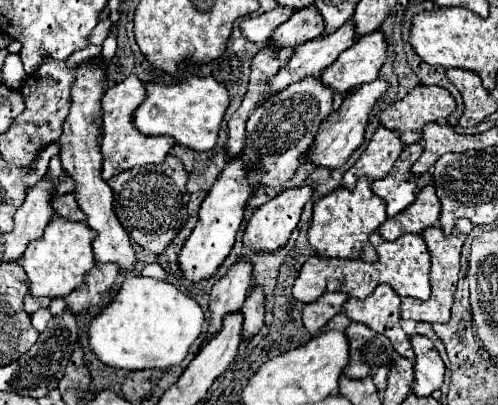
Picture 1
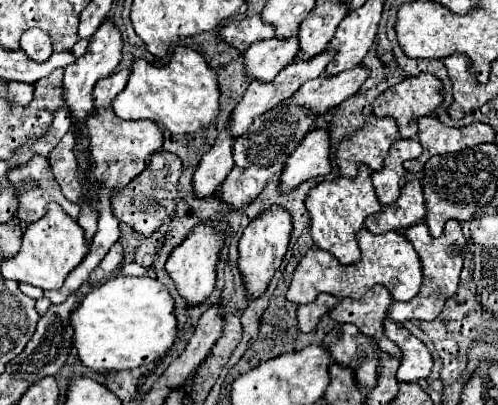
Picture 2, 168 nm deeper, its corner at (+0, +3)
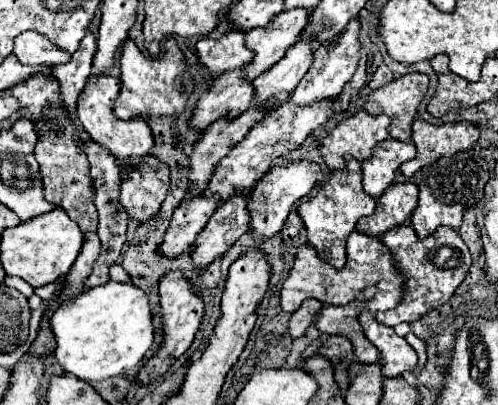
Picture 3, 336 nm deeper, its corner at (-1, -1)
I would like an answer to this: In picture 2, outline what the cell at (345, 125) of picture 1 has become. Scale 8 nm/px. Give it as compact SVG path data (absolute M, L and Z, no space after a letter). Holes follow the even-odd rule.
M315 129L289 155L281 171L279 191L289 193L313 177L325 177L329 171L329 129Z

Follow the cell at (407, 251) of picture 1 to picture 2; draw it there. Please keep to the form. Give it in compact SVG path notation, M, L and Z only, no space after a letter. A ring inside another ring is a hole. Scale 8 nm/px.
M361 229L355 233L357 245L361 249L361 259L353 265L341 265L331 253L319 249L319 247L311 247L303 259L299 261L289 291L287 291L287 301L291 303L307 303L313 301L319 293L329 293L335 297L351 297L351 299L359 299L367 289L371 289L373 285L385 285L391 293L391 297L395 301L409 301L419 293L423 275L421 275L421 261L413 249L413 245L409 245L403 237L403 233L397 231L389 231L383 235L373 235L367 229Z

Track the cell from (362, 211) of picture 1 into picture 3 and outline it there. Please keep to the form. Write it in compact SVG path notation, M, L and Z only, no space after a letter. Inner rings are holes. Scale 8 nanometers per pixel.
M346 157L346 171L334 171L330 181L324 183L312 199L300 203L298 207L298 213L302 215L304 227L308 231L310 245L318 249L318 255L336 269L342 269L346 265L346 237L354 231L354 225L360 217L372 215L374 211L376 201L368 193L364 193L360 163L352 157Z

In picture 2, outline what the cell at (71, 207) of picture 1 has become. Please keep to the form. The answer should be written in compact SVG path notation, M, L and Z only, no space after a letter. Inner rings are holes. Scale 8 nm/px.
M33 155L27 165L15 167L7 173L17 199L17 215L23 223L33 223L45 215L45 207L55 201L73 219L79 217L79 205L65 199L59 185L53 179L49 161L41 155Z

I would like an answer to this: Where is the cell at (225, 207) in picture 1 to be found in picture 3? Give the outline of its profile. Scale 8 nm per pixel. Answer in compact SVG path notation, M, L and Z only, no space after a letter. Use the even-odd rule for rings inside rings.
M170 271L160 279L160 305L162 305L160 313L164 317L164 343L162 343L160 351L140 369L136 379L142 385L152 383L158 377L162 377L170 369L170 365L190 347L190 343L202 323L204 311L206 311L206 303L202 299L202 295L196 291L194 283L184 277L182 271Z

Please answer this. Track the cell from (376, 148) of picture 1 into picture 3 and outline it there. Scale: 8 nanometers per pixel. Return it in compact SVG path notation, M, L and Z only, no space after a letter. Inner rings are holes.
M358 111L354 117L340 121L320 143L320 153L330 171L344 169L344 155L352 155L358 163L372 157L374 147L386 141L390 117L372 117L366 111Z

